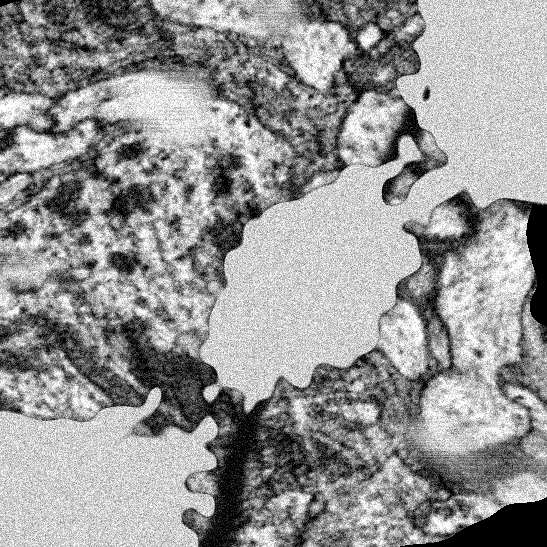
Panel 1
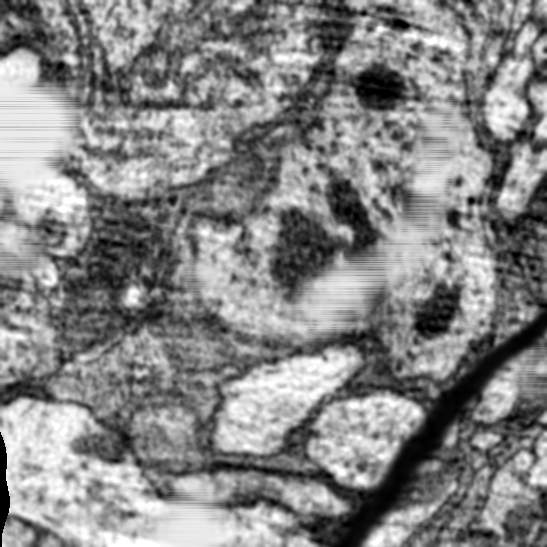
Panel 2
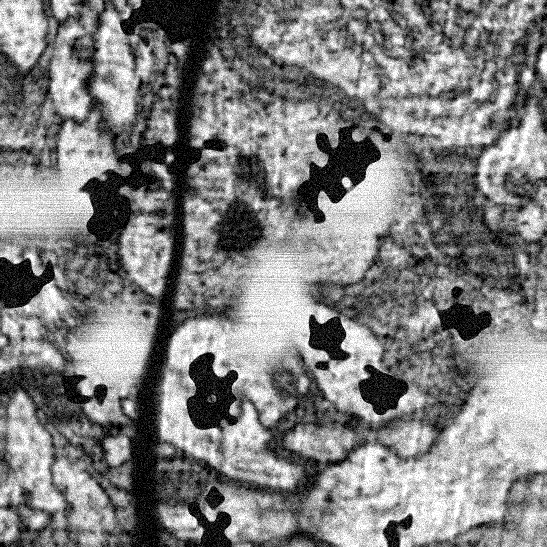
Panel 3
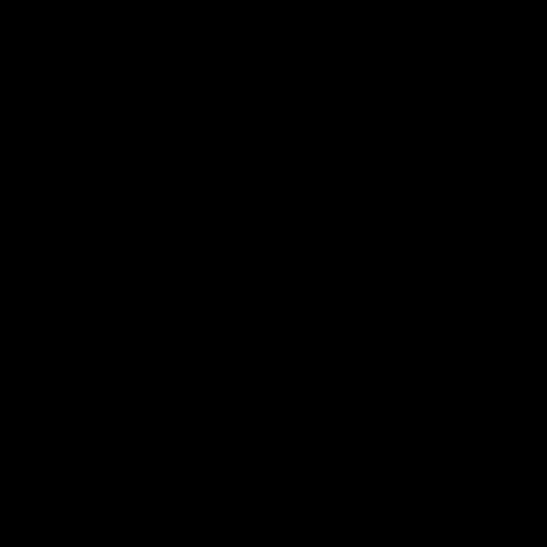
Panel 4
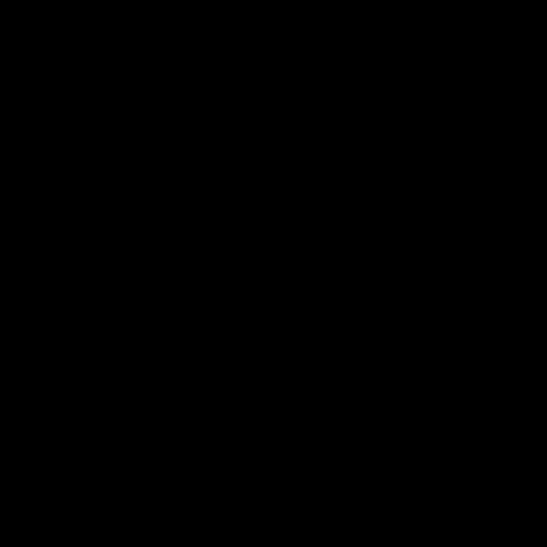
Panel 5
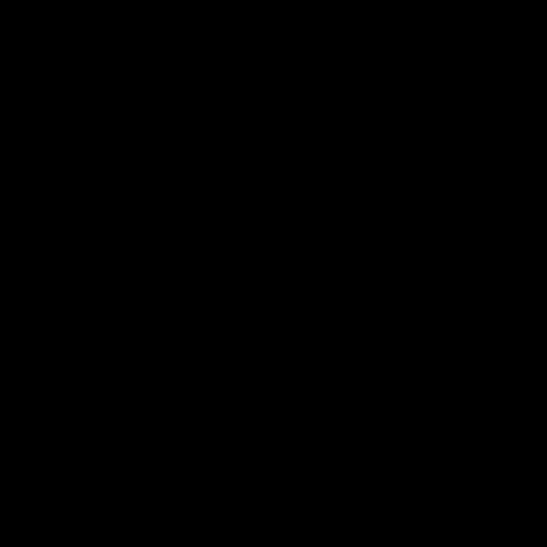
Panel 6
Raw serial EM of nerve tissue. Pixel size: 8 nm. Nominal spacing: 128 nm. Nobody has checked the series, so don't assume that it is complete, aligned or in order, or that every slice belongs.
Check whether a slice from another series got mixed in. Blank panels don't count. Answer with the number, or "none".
none

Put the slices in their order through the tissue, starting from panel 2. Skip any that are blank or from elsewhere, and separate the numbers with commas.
2, 3, 1

